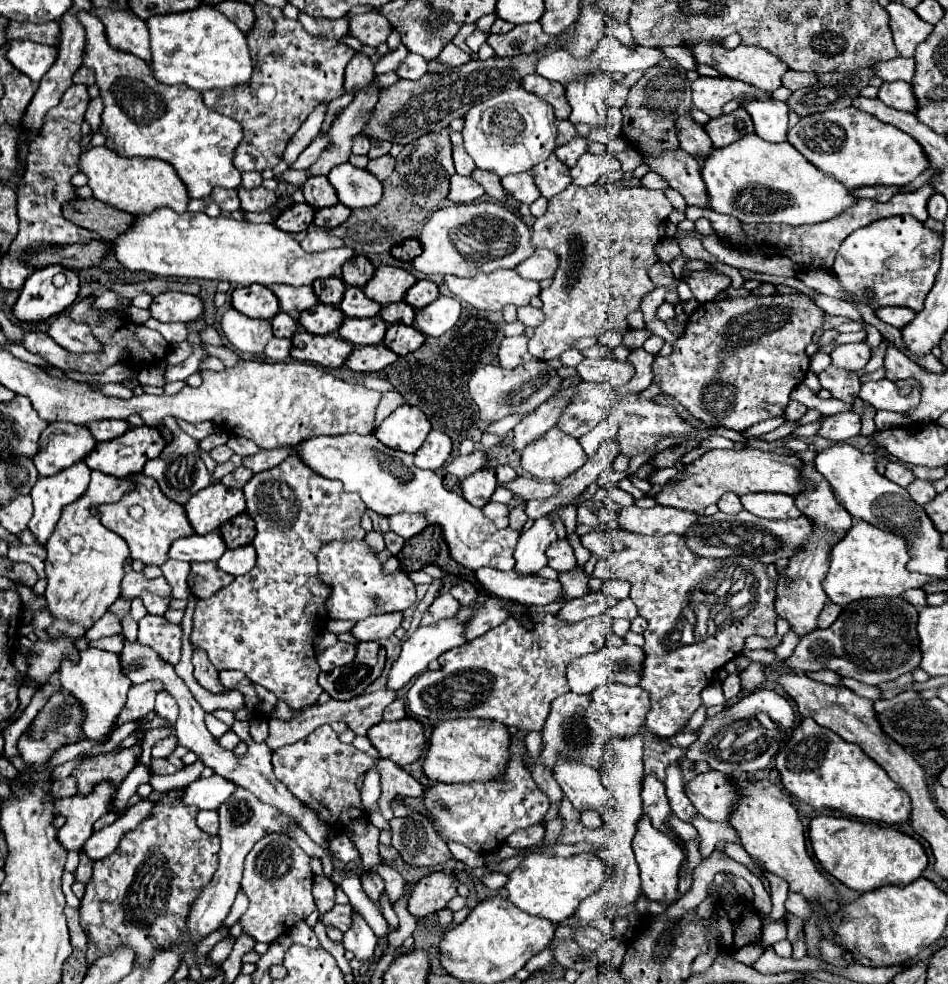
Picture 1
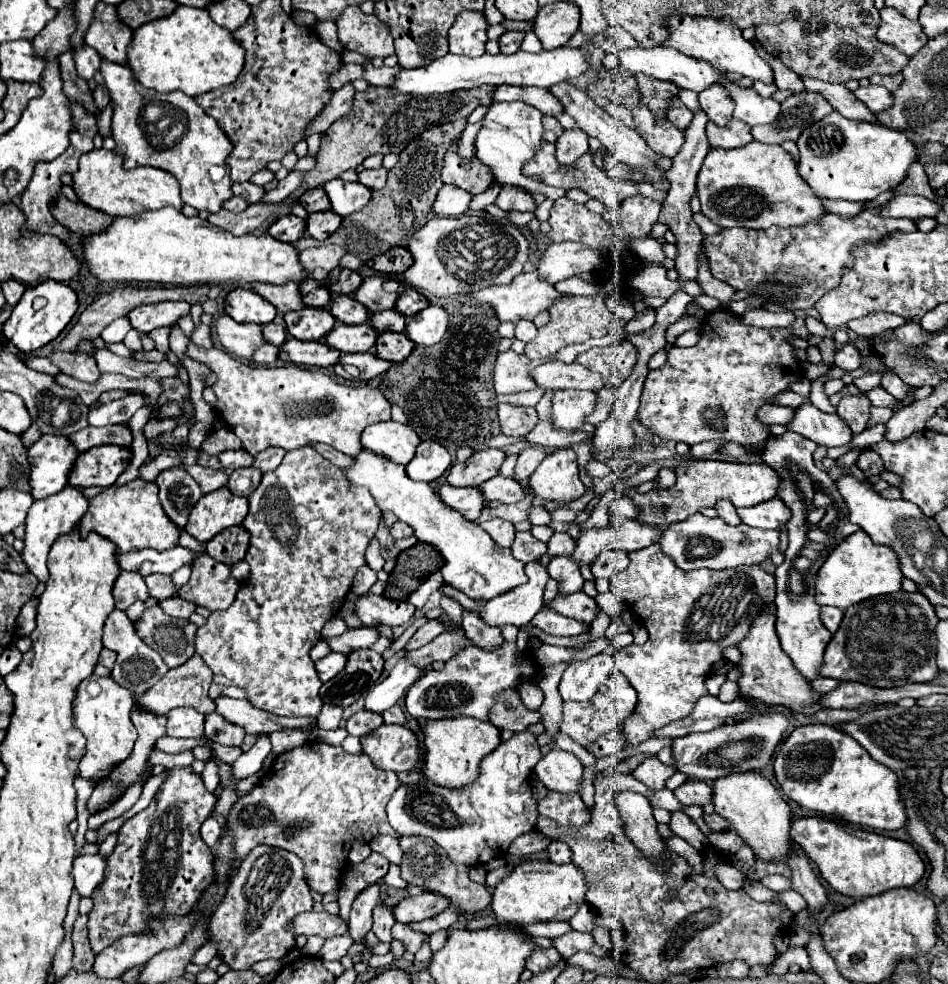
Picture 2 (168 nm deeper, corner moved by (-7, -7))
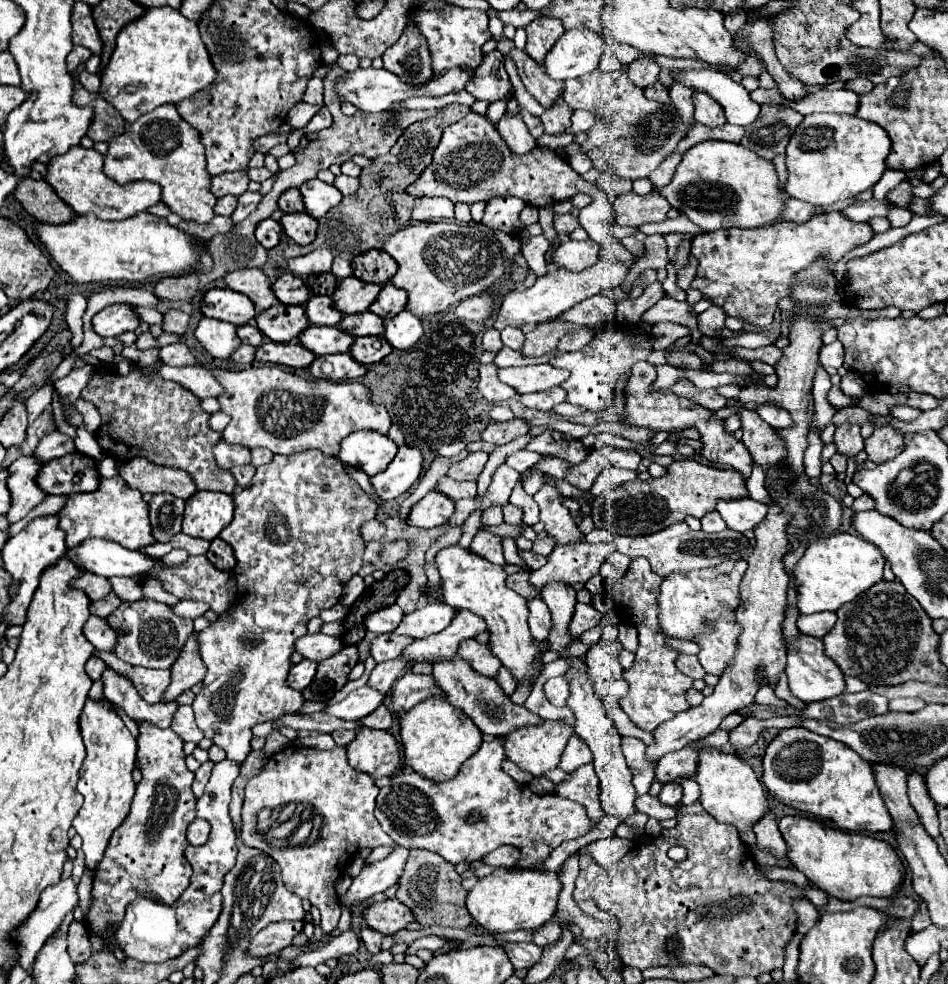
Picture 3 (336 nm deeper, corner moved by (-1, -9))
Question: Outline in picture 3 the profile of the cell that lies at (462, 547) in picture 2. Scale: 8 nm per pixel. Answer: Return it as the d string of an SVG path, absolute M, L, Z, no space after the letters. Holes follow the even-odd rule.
M458 544L440 550L436 556L436 564L444 582L442 584L444 602L454 608L470 610L472 614L484 618L486 630L490 632L488 646L490 646L492 656L496 656L512 672L516 684L522 684L528 680L530 686L534 686L542 670L540 658L546 652L546 648L542 648L538 640L534 640L534 636L530 634L528 602L514 590L506 588L504 568L468 552L466 548L460 548Z

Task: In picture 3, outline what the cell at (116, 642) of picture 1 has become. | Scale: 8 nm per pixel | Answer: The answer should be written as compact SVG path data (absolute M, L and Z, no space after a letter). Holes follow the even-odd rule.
M90 658L88 662L86 662L86 672L88 672L88 676L90 676L90 680L98 680L100 676L102 676L102 670L106 668L106 664L100 660L100 658Z

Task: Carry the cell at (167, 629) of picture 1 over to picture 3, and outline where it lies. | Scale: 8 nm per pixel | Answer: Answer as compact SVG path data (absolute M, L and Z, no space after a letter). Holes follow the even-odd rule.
M148 598L138 602L122 602L118 610L108 616L108 620L110 628L118 632L118 648L114 648L114 654L128 664L144 668L170 668L176 662L186 638L194 630L192 620L176 616L172 606Z

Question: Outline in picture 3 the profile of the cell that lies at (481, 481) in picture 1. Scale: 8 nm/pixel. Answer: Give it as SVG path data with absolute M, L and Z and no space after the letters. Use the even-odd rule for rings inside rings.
M432 490L410 508L406 524L416 528L434 528L444 524L452 514L454 502L450 502L448 496L442 496L436 490Z

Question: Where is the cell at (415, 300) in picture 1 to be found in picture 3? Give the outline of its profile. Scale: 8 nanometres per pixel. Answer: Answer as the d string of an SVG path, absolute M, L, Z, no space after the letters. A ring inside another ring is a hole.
M388 282L382 286L382 294L378 294L378 300L374 300L374 304L370 304L368 310L374 312L376 316L390 318L402 312L404 308L406 308L406 292L394 288L394 284Z

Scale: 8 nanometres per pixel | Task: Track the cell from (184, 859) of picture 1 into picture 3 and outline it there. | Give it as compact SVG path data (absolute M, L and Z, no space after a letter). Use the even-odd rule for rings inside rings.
M150 722L138 724L138 766L142 780L136 786L130 814L116 828L110 844L98 864L92 906L88 912L88 922L96 934L104 934L108 924L120 924L126 906L146 892L146 898L174 904L178 896L188 888L192 866L184 858L188 846L186 828L196 818L196 796L190 792L194 772L184 764L182 738L172 728L158 728Z

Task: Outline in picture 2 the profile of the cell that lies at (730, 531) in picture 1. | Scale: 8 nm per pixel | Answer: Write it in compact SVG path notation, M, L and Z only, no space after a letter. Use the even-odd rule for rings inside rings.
M694 514L684 522L668 526L658 544L662 546L664 554L668 554L682 570L696 570L696 568L724 570L742 564L762 564L770 560L774 552L782 552L780 534L782 530L760 530L744 524L728 526L722 518L706 518L702 514Z

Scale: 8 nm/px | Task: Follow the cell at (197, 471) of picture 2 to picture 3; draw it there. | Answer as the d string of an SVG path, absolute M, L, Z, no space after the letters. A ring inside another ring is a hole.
M134 458L126 464L122 464L120 476L126 480L126 484L130 488L136 488L142 494L144 492L150 492L150 494L170 492L170 494L186 500L188 496L192 496L196 492L194 480L184 470L154 466L144 458Z

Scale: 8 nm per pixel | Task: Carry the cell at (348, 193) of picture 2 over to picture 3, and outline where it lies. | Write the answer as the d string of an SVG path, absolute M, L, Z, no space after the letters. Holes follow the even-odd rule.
M318 178L304 182L300 186L300 192L304 202L304 212L310 214L312 218L322 218L330 208L338 206L342 200L342 194L332 184L326 184Z

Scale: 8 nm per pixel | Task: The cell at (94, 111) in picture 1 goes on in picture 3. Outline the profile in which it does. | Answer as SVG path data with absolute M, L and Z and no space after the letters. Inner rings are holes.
M80 72L78 76L76 76L76 80L88 90L88 92L98 92L98 88L100 88L100 78L98 78L98 74L90 74L90 72Z

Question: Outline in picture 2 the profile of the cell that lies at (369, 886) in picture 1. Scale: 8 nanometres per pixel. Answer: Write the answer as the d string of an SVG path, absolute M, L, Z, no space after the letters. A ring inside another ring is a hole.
M380 900L374 910L374 926L372 926L372 932L380 942L392 942L390 928L394 926L394 922L396 920L392 920L392 908L384 900Z

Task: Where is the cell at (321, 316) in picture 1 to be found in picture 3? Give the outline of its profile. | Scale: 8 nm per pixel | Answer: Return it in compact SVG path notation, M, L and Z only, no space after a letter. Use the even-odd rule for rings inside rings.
M274 304L274 308L262 310L256 316L256 326L272 342L292 342L298 332L308 328L308 320L300 306Z

